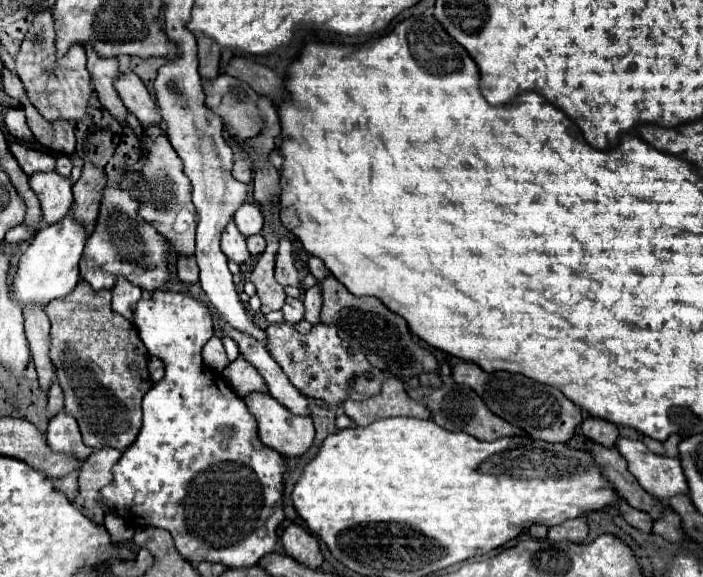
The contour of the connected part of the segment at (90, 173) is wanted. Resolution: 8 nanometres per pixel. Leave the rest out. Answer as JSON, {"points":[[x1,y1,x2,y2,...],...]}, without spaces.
{"points":[[93,165,83,167,83,175,79,181,73,185,73,195,75,195,75,207,73,207,73,217,81,225,85,225,85,231,91,233,97,211,99,211,99,189,107,183,103,169,95,169]]}

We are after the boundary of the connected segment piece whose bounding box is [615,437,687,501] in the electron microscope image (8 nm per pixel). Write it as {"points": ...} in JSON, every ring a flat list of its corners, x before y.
{"points":[[619,437,615,449,627,459,631,473,649,495,667,501,677,493,687,493,687,481,679,459,655,455,643,441,627,437]]}

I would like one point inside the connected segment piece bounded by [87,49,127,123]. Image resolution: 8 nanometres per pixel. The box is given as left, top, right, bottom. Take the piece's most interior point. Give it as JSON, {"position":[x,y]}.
{"position":[104,72]}

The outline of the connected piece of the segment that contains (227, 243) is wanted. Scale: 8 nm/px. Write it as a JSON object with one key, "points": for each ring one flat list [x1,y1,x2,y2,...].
{"points":[[233,221,223,231,221,251,227,255,229,261,235,261,237,265,243,265,251,257,251,253,247,251,247,245,245,245,245,237,239,233,239,229,235,227]]}

